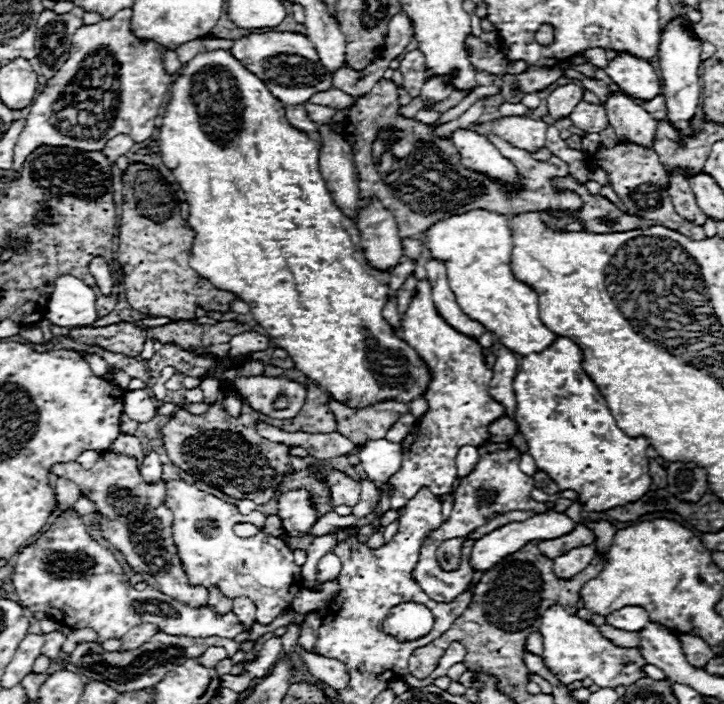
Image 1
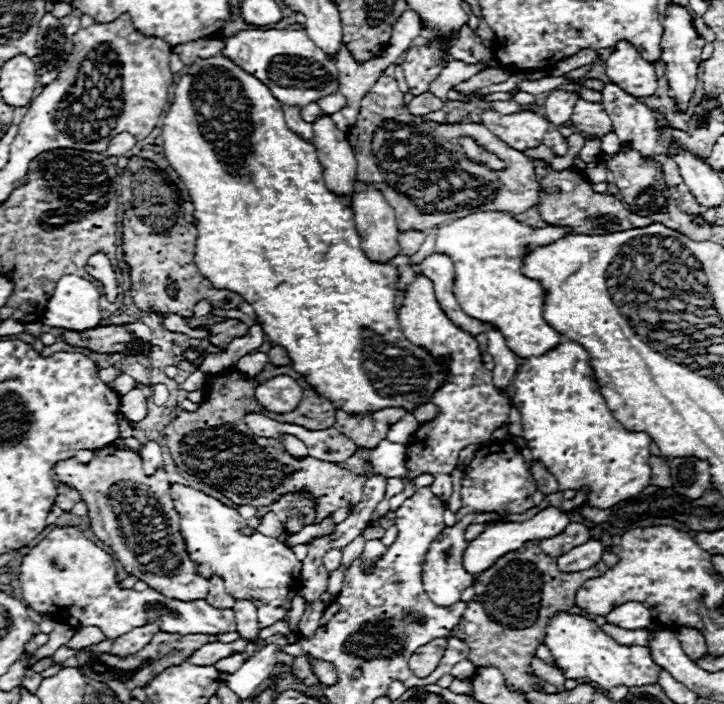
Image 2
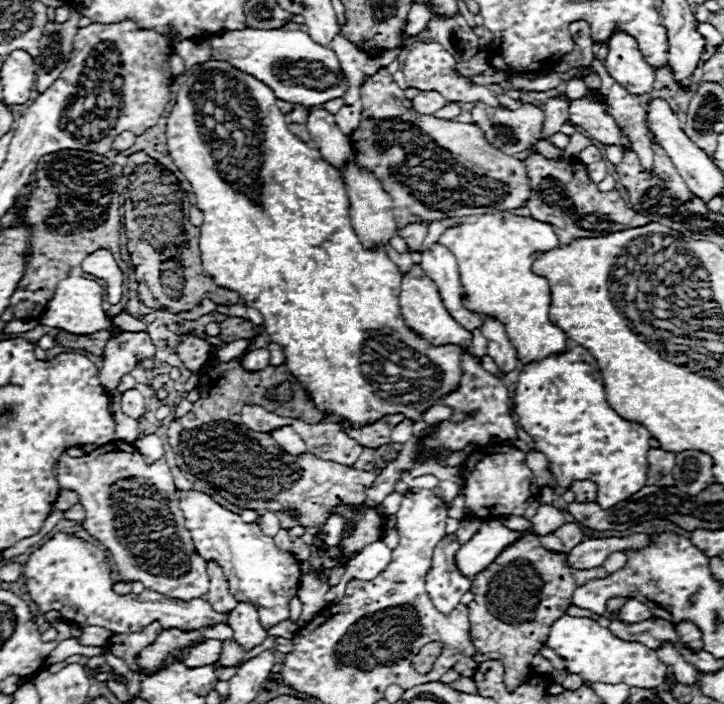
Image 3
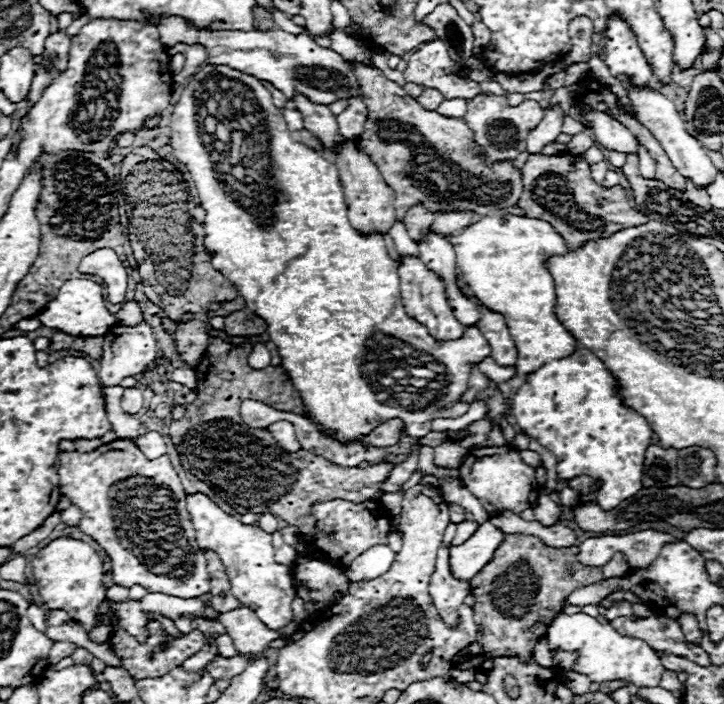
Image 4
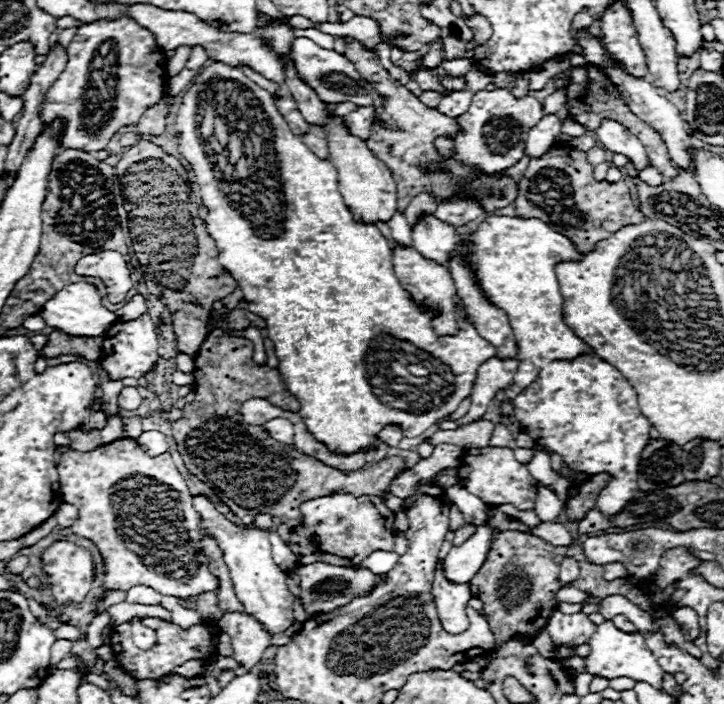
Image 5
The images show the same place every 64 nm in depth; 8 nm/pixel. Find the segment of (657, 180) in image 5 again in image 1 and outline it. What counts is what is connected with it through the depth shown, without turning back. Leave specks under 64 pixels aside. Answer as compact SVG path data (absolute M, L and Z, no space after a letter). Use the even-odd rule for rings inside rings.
M614 92L604 108L608 112L610 126L616 130L616 136L622 142L634 142L648 148L652 146L656 120L642 106L634 104L630 96Z

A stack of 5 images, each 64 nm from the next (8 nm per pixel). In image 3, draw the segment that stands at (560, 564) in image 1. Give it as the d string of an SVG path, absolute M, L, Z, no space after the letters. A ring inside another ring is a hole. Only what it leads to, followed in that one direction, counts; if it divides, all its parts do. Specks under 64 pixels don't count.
M634 534L626 538L592 538L572 548L566 564L578 570L588 570L588 568L602 566L608 554L616 550L628 550L628 548L638 550L648 544L650 544L650 538L646 534Z

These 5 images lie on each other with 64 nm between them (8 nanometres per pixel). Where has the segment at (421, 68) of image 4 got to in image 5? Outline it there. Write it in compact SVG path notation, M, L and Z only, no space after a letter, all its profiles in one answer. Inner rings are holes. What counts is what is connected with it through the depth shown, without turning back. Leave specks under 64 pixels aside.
M434 42L434 44L428 46L428 52L422 56L420 64L424 68L432 70L432 68L436 68L442 62L442 58L444 58L444 44L442 42ZM444 76L442 78L442 86L448 92L460 92L466 88L466 78L464 76Z

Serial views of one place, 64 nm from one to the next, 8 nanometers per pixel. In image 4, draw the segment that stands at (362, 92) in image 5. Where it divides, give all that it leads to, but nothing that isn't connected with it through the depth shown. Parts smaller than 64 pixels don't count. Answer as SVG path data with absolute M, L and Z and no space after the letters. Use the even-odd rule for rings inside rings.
M164 18L158 26L160 32L160 40L164 46L172 48L178 42L186 42L186 44L202 44L208 54L210 54L210 62L218 62L218 64L226 64L234 70L246 72L250 76L256 76L258 80L266 80L270 82L276 90L280 90L288 100L296 96L296 92L304 94L306 98L310 98L314 104L330 104L334 100L342 100L342 98L352 98L352 96L360 96L358 92L358 84L352 78L352 72L348 68L348 64L342 60L342 56L338 56L334 50L330 48L322 48L318 46L308 34L288 34L282 30L202 30L196 32L194 28L190 28L182 18Z

